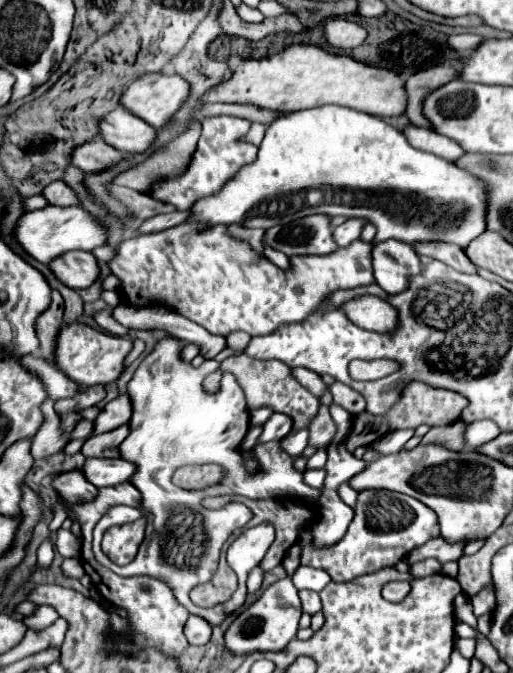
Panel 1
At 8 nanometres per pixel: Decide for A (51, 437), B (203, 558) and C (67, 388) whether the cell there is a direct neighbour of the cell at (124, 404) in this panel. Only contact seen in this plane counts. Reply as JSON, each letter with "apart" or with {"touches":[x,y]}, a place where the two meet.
{"A":"apart","B":{"touches":[131,407]},"C":"apart"}

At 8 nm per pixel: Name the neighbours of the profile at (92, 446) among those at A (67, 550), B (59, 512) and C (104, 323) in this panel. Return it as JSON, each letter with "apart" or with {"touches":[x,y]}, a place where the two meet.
{"A":"apart","B":"apart","C":"apart"}

